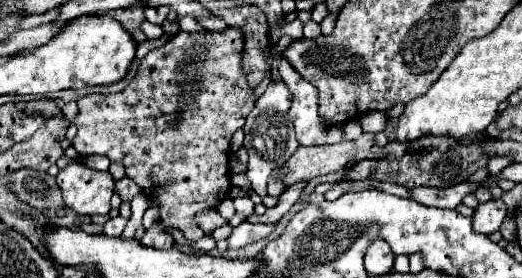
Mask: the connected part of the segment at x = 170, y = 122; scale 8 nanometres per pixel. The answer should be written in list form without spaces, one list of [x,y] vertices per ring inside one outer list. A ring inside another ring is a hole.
[[[227,27],[221,33],[177,33],[163,47],[153,49],[139,67],[131,85],[117,95],[85,95],[79,99],[79,115],[75,119],[77,137],[73,147],[81,155],[107,155],[111,161],[119,161],[143,193],[159,203],[161,223],[171,229],[179,229],[185,239],[197,241],[205,233],[197,225],[195,215],[203,209],[217,207],[231,191],[229,177],[229,143],[237,129],[243,129],[247,115],[255,107],[255,93],[249,87],[243,69],[243,45],[245,35]],[[201,101],[209,101],[209,121],[181,121],[179,115],[189,107],[199,107]]]

